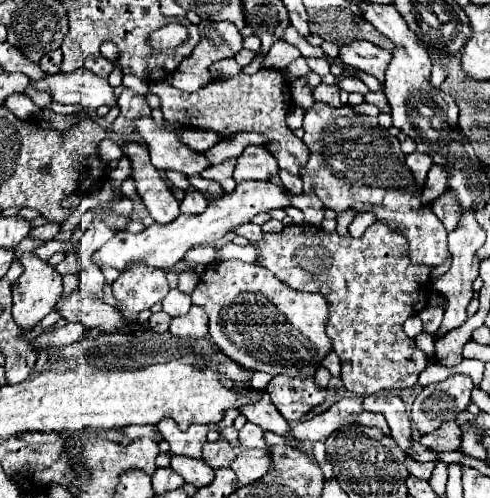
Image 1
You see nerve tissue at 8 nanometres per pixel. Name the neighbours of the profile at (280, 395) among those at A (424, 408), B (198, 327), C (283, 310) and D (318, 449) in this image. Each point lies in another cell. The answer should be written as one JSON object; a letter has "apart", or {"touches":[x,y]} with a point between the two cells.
{"A":"apart","B":"apart","C":{"touches":[292,375]},"D":"apart"}

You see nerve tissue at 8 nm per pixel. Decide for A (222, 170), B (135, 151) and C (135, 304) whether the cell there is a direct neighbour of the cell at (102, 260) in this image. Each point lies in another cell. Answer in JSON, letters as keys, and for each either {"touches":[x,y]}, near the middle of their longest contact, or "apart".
{"A":{"touches":[233,190]},"B":{"touches":[168,222]},"C":{"touches":[143,265]}}

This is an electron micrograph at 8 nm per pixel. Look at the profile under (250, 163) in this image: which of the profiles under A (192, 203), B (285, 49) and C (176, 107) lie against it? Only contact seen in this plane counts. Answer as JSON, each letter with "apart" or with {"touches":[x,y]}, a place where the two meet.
{"A":"apart","B":"apart","C":{"touches":[272,156]}}

